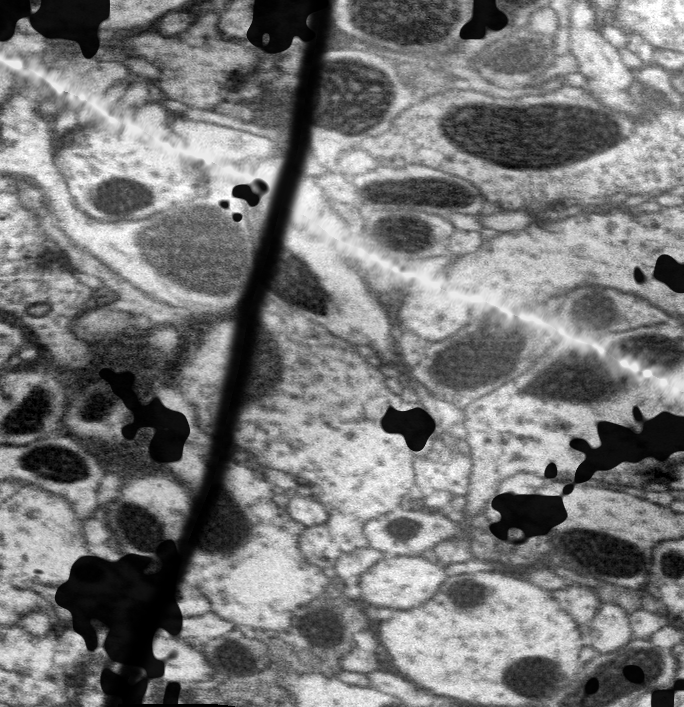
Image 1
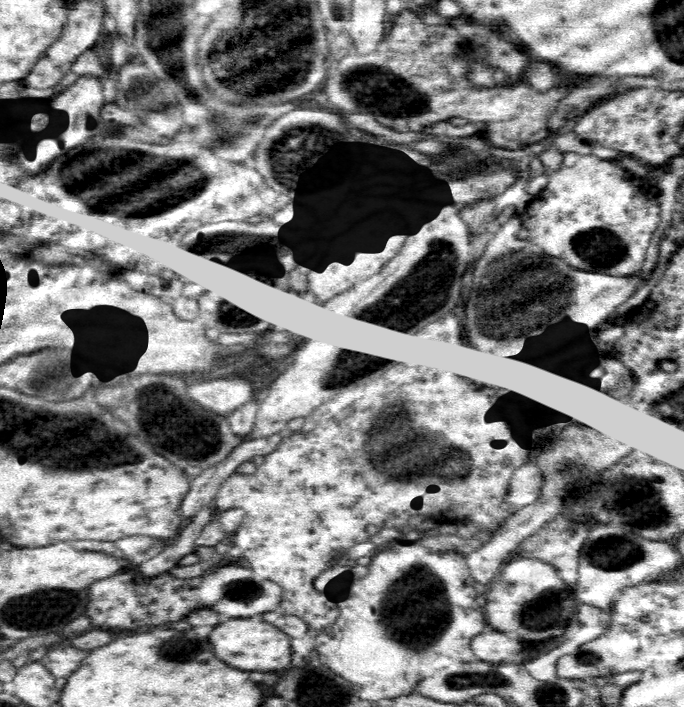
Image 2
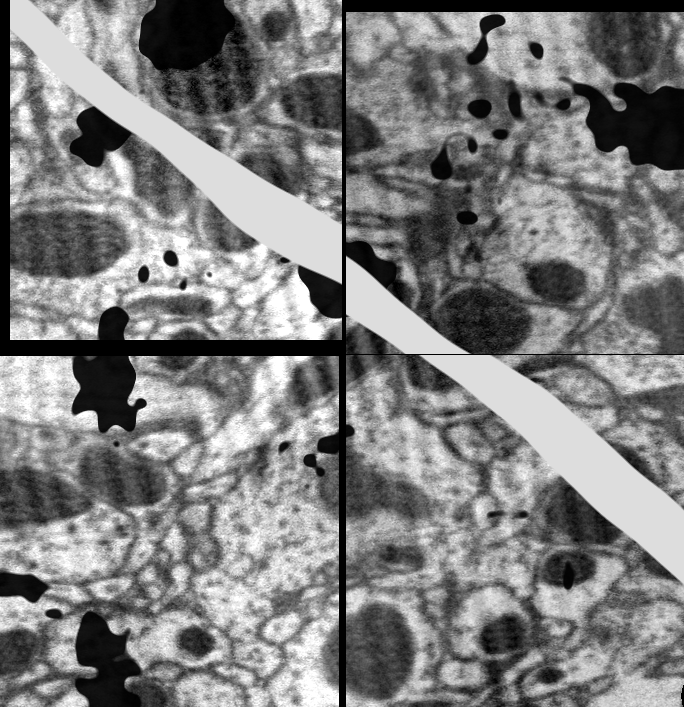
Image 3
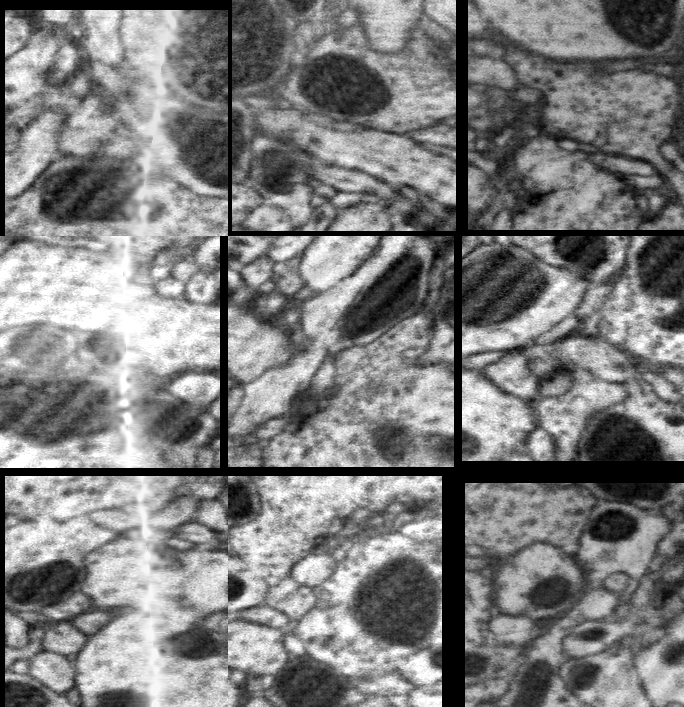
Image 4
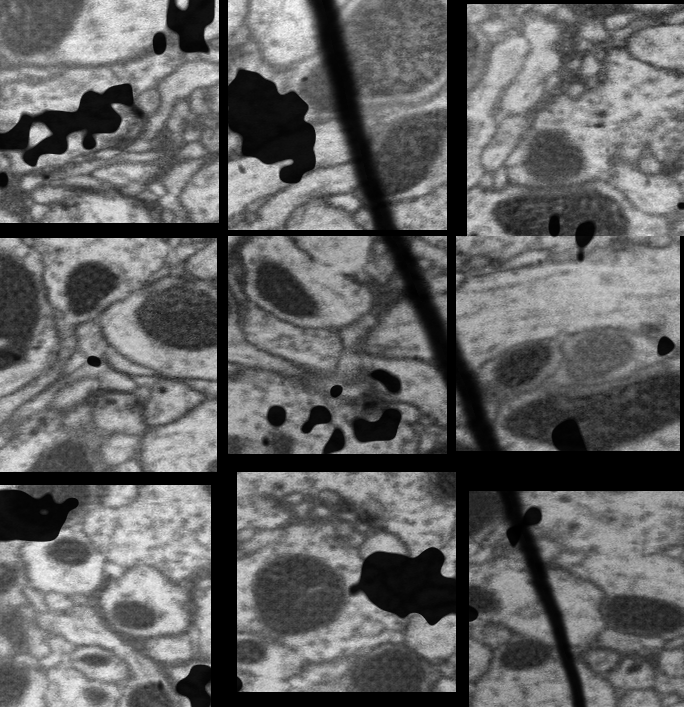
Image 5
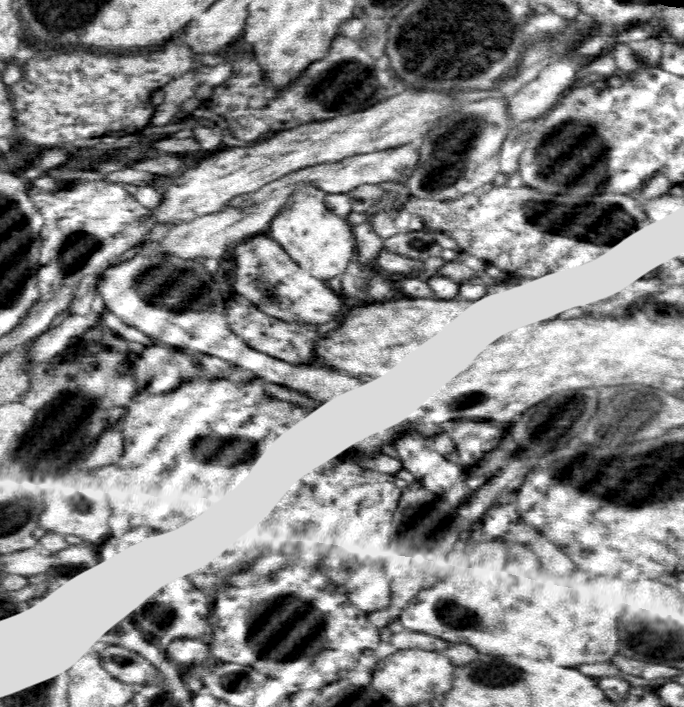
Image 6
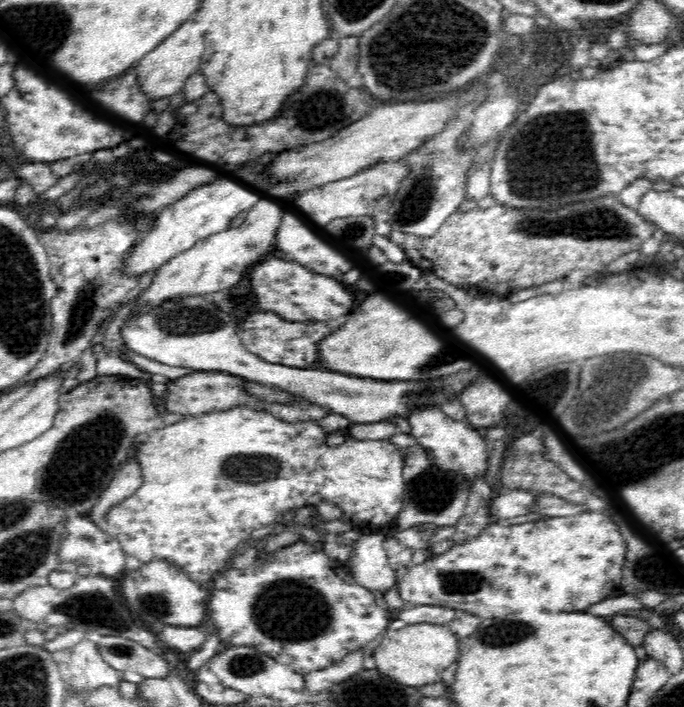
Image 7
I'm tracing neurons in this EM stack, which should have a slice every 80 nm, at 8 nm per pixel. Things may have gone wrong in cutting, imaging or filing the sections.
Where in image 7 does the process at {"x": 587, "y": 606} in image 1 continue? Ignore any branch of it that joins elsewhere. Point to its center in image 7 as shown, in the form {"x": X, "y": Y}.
{"x": 664, "y": 647}

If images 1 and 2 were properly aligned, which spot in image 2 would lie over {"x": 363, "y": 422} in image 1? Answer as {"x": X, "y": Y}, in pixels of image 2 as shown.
{"x": 287, "y": 490}

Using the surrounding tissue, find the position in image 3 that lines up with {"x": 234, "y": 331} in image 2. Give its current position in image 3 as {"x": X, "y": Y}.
{"x": 172, "y": 375}

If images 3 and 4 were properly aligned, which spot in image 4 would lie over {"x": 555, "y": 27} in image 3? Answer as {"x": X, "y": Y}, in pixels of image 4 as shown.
{"x": 577, "y": 1}

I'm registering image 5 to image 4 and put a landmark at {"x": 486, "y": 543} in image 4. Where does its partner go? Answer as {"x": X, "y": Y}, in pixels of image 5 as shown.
{"x": 195, "y": 559}

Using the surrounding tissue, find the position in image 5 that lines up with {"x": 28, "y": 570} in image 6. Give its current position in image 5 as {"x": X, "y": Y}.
{"x": 33, "y": 631}

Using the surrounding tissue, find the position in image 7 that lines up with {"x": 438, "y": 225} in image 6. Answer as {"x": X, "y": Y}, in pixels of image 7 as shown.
{"x": 415, "y": 255}

